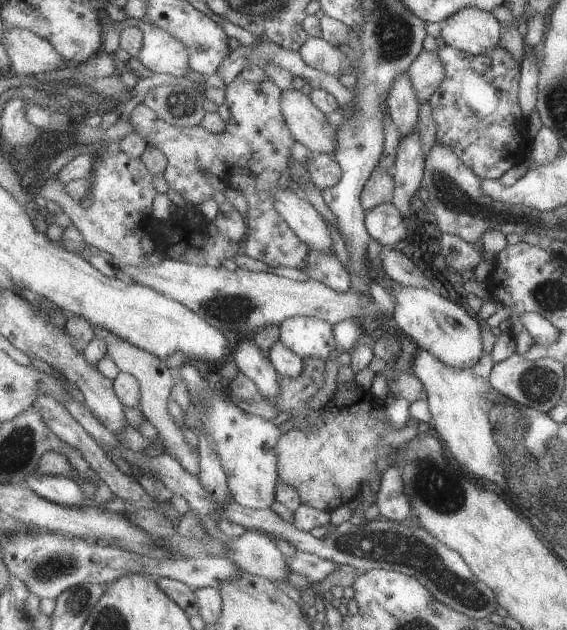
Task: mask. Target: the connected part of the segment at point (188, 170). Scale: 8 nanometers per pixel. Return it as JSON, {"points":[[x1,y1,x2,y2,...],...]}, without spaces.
{"points":[[241,77,235,78,226,86,226,104,232,109,233,117,228,121,225,133,213,133,202,127,177,127,167,123,159,117,147,104,141,102,130,113,129,123,138,134,141,134,149,146,160,149,168,157,168,166,163,177,168,187,177,192,184,199,188,199,199,205,209,199,213,199,213,185,205,175,211,173,217,178,225,179,227,186,241,191,247,199,247,220,249,231,246,241,243,243,243,253,247,256,266,263,272,268,285,266,287,268,299,268,308,270,308,257,310,247,305,243,294,229,285,221,285,218,276,208,276,194,279,190,286,190,293,185,291,183,291,158,293,157,293,145,296,137,290,130,282,108,282,93,284,91,273,80,264,82,249,82]]}

